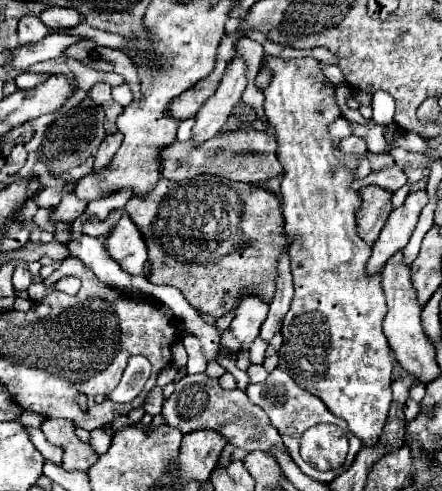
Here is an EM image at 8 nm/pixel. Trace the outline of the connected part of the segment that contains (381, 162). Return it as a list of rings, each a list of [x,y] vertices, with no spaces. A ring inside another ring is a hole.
[[[370,153],[370,166],[371,171],[378,171],[381,169],[389,168],[394,165],[394,159],[389,153],[372,154]]]

